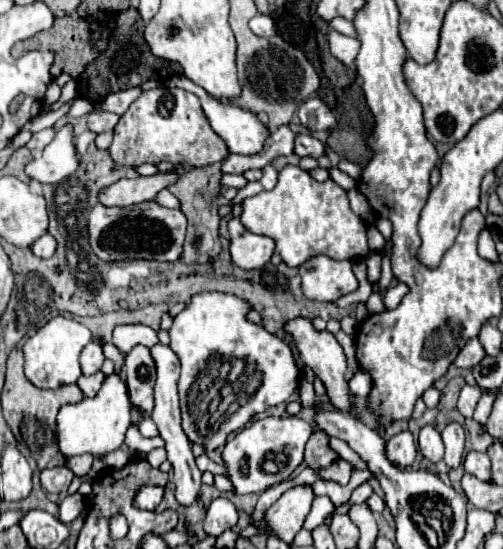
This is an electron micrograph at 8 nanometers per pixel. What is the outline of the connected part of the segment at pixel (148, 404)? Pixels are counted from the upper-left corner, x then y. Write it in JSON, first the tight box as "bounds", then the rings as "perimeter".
{"bounds":[124,346,156,412],"perimeter":[[[146,346],[132,348],[132,352],[126,356],[124,372],[126,372],[128,394],[134,408],[150,412],[154,408],[152,390],[156,382],[156,366],[150,356],[150,348]]]}

